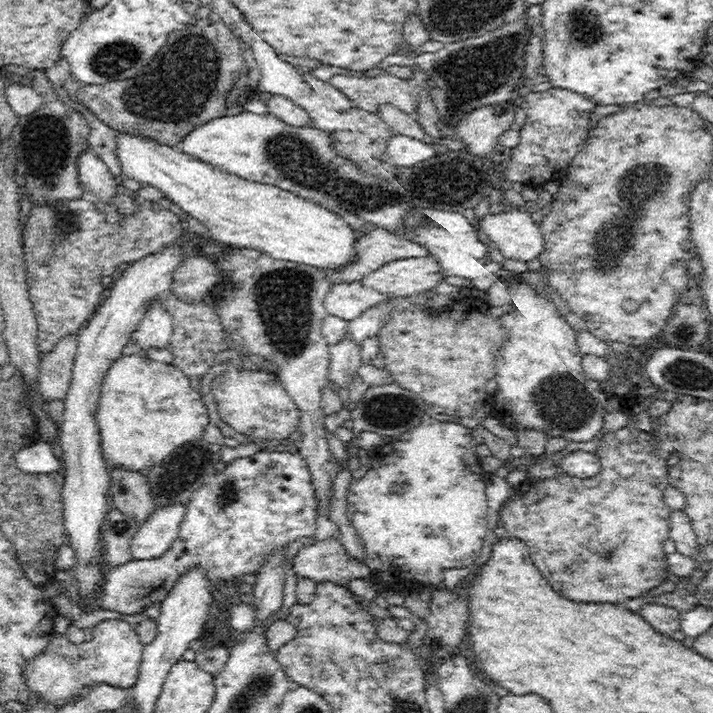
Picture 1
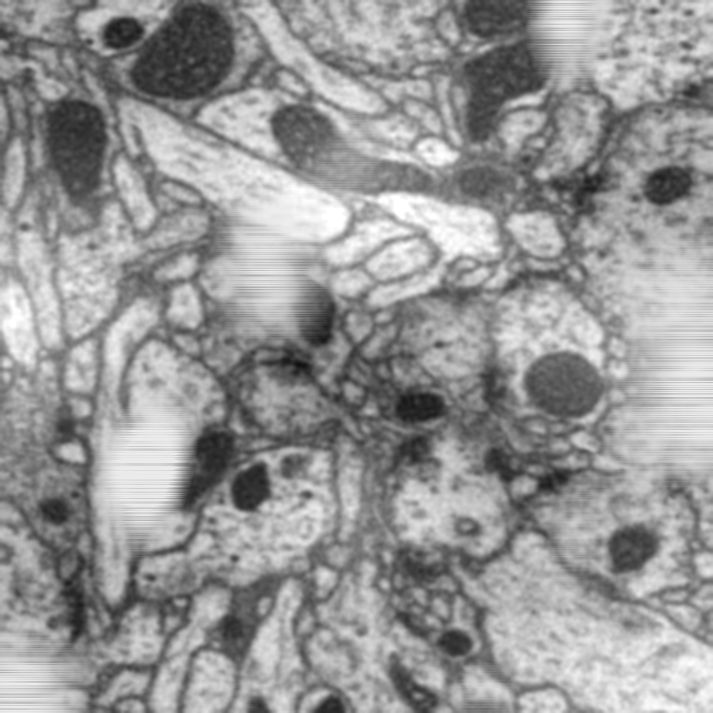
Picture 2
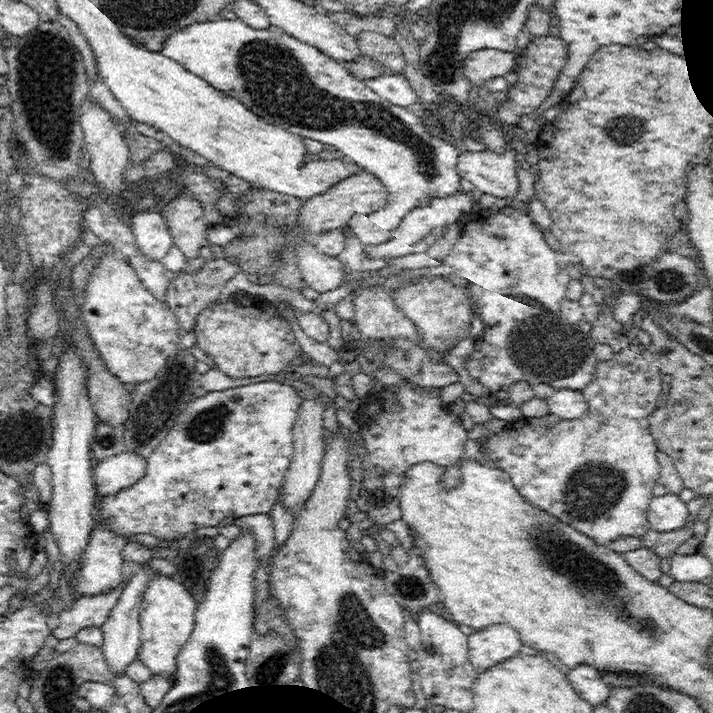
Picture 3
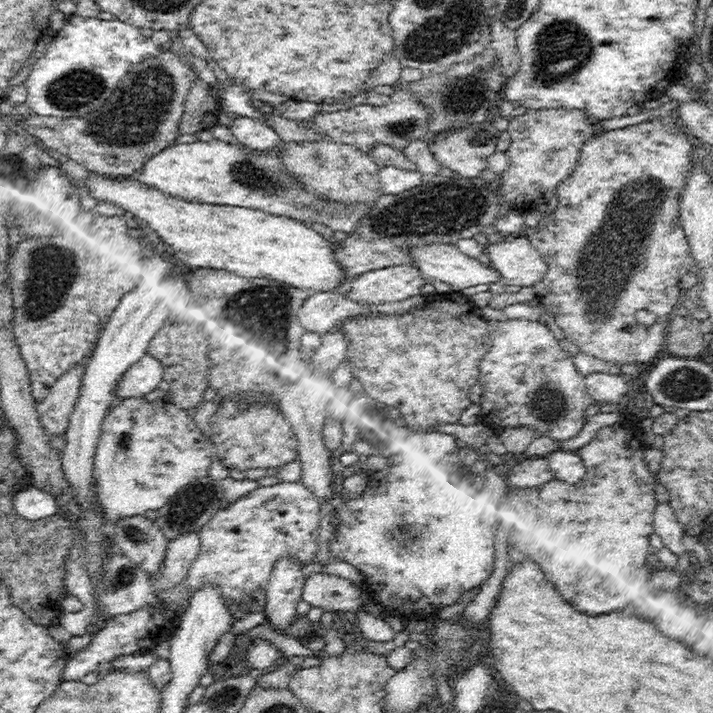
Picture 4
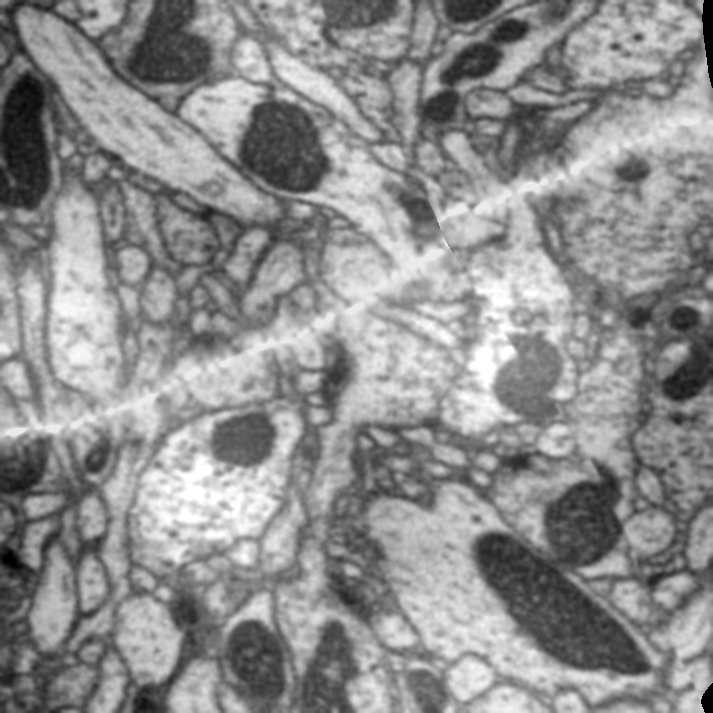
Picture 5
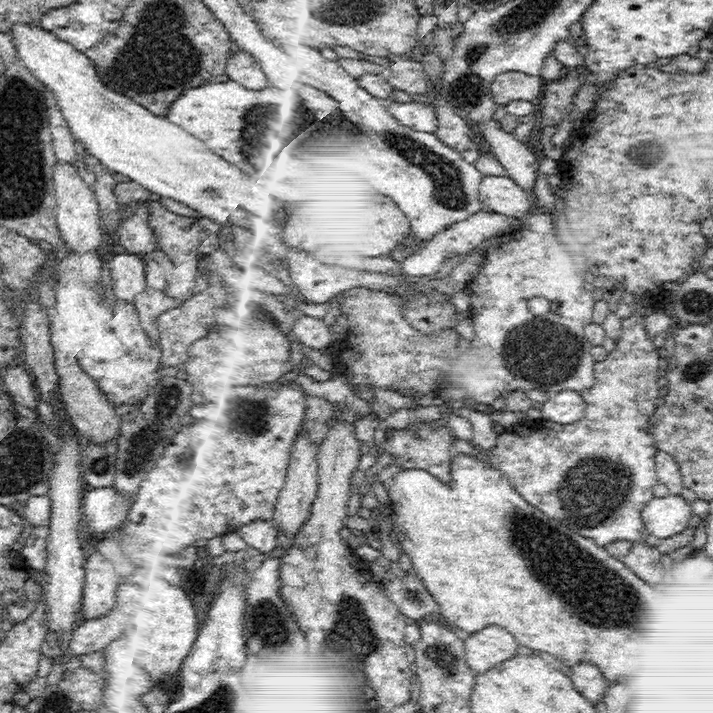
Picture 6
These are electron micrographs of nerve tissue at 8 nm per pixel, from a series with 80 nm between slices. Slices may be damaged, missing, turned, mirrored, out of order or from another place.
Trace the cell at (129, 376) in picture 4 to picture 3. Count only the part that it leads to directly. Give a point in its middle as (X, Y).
(152, 235)

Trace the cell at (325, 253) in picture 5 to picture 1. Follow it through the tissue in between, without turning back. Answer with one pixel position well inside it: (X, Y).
(408, 278)

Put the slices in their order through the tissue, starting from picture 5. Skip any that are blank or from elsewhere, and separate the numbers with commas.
5, 6, 3, 2, 1, 4

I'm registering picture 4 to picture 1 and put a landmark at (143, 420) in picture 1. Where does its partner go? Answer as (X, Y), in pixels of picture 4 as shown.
(144, 459)

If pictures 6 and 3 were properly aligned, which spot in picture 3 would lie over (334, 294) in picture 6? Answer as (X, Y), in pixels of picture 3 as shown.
(339, 287)

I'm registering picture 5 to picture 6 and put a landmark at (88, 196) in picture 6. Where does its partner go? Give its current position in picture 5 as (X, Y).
(90, 186)

